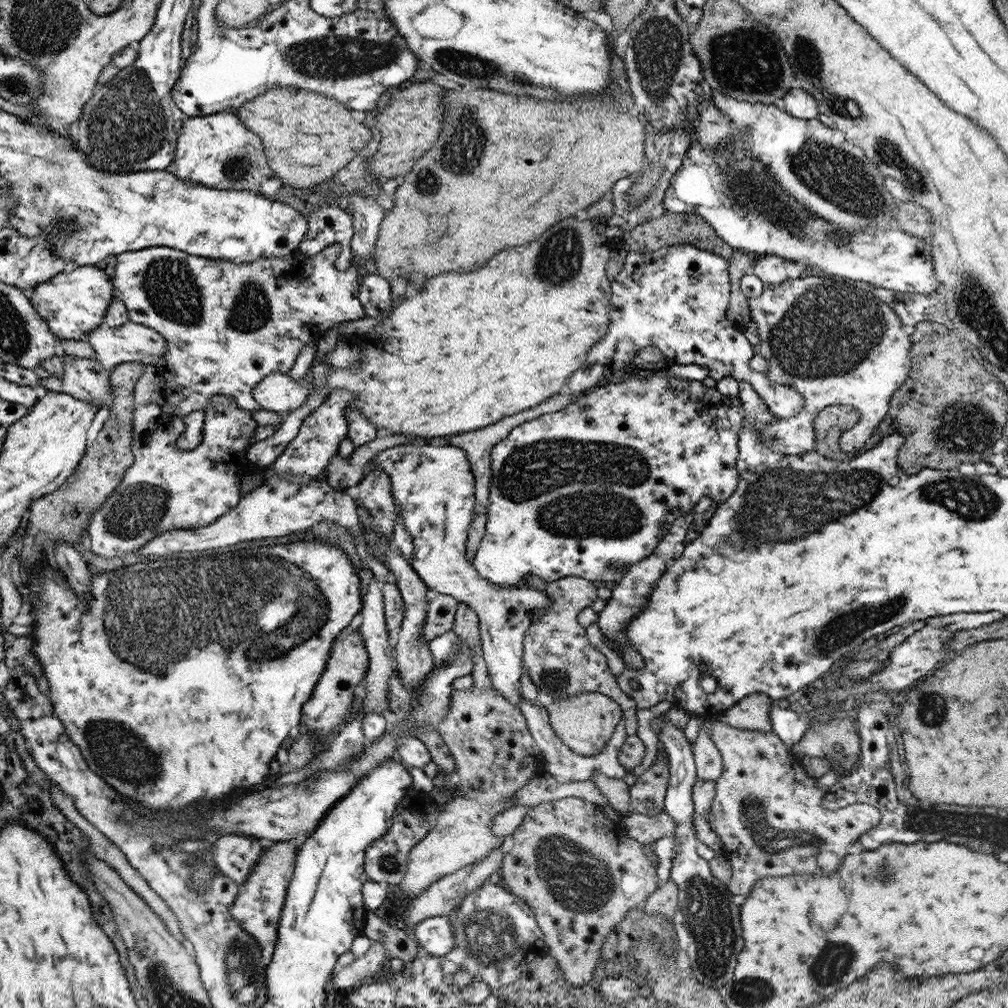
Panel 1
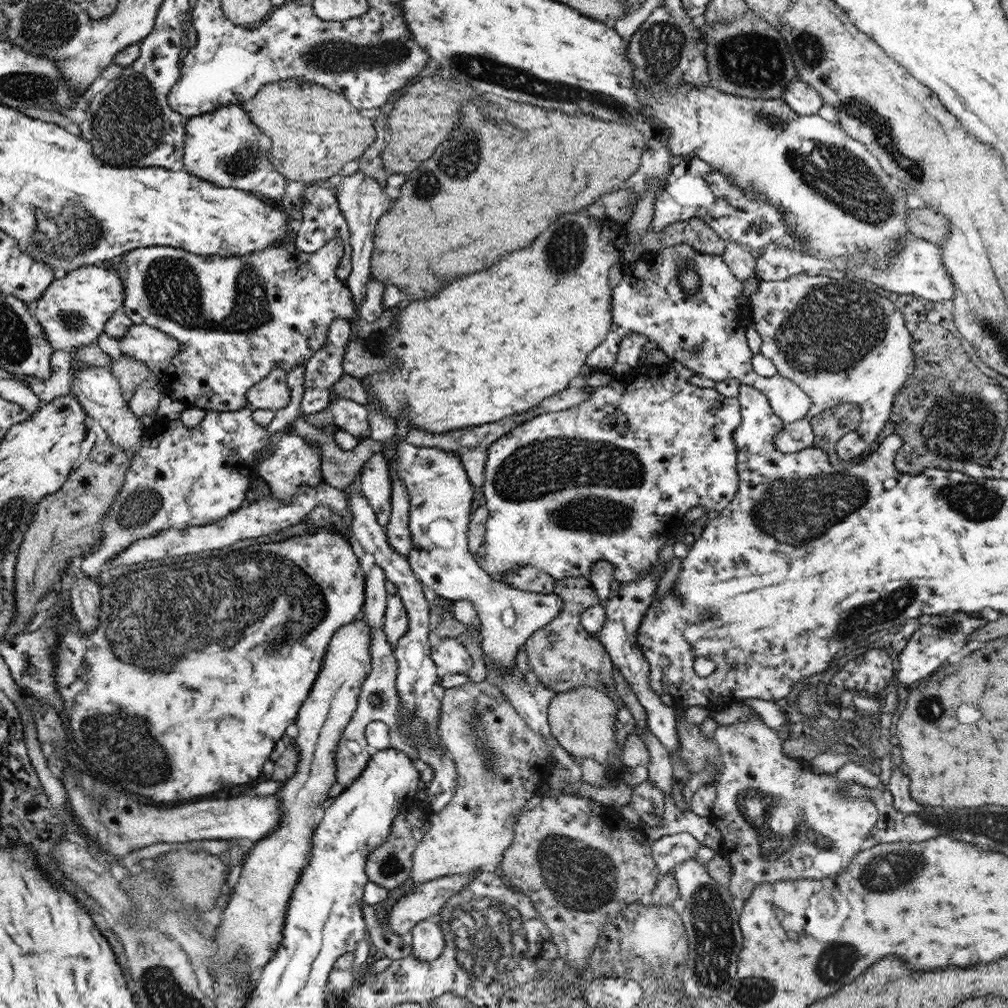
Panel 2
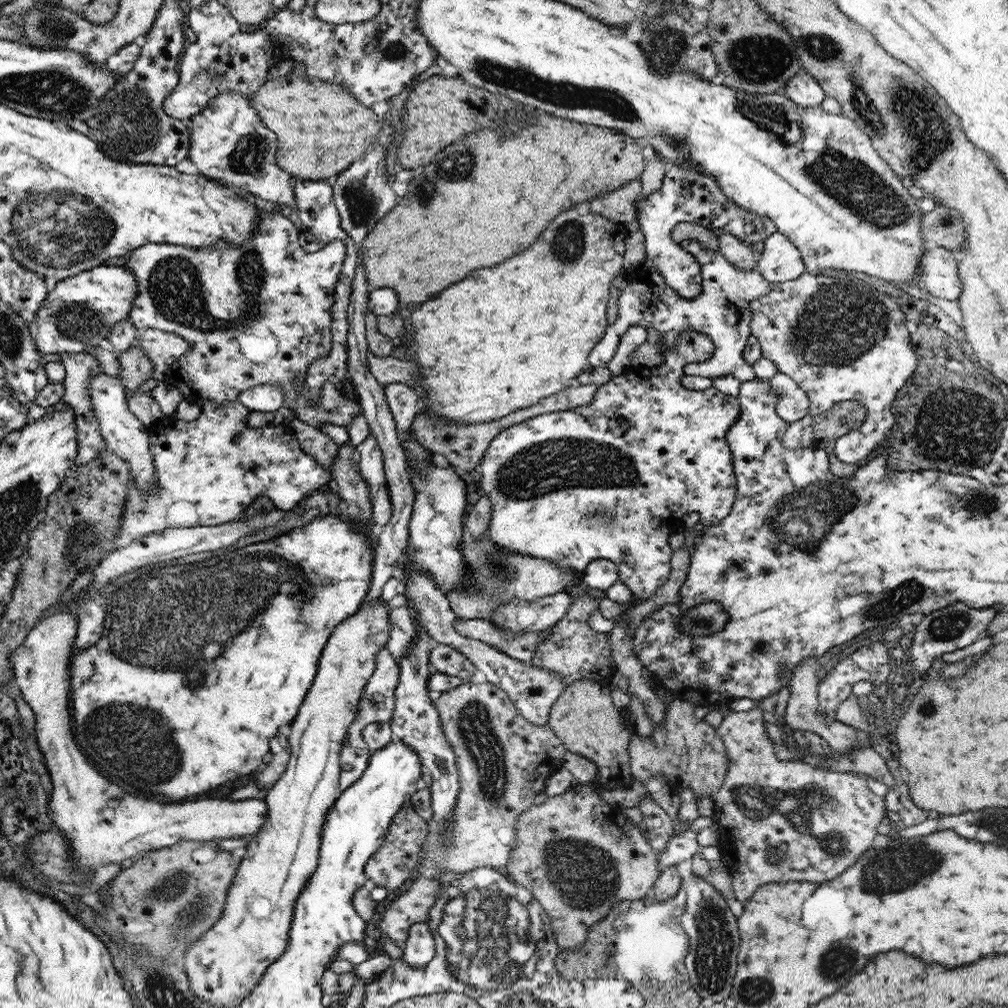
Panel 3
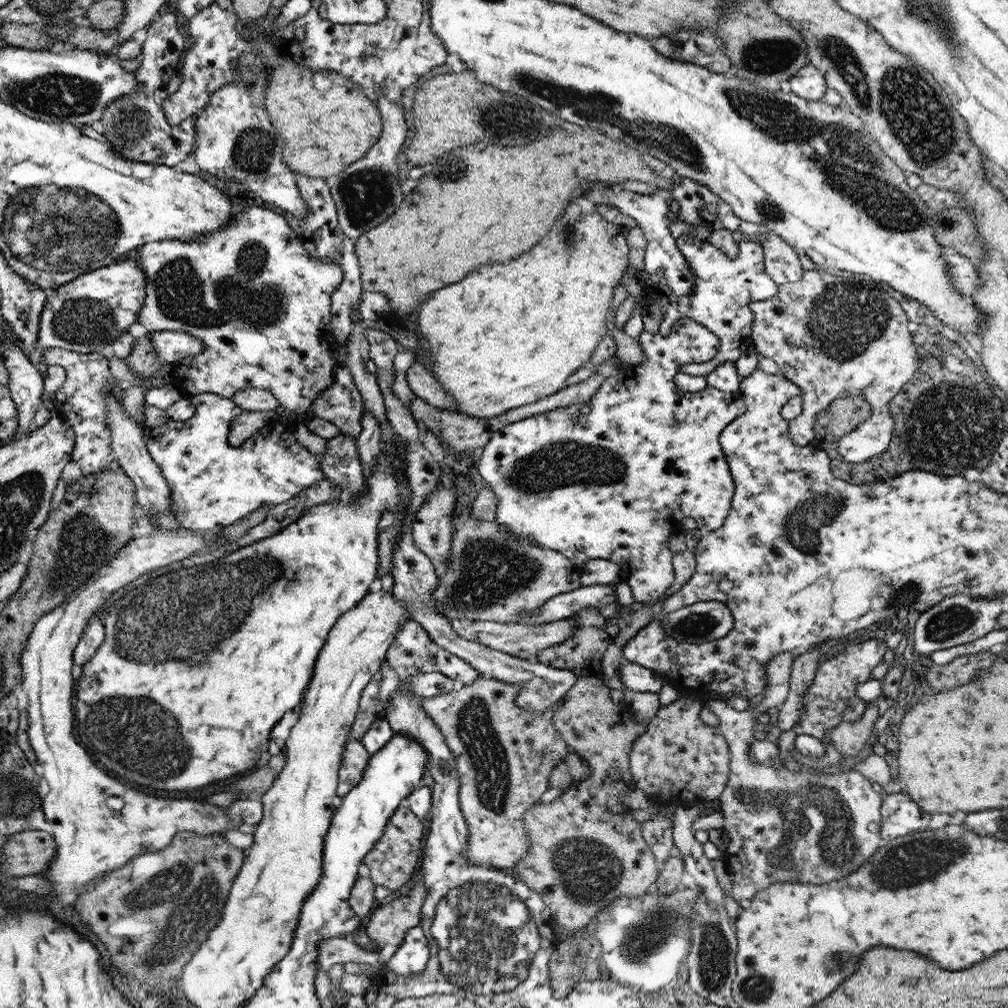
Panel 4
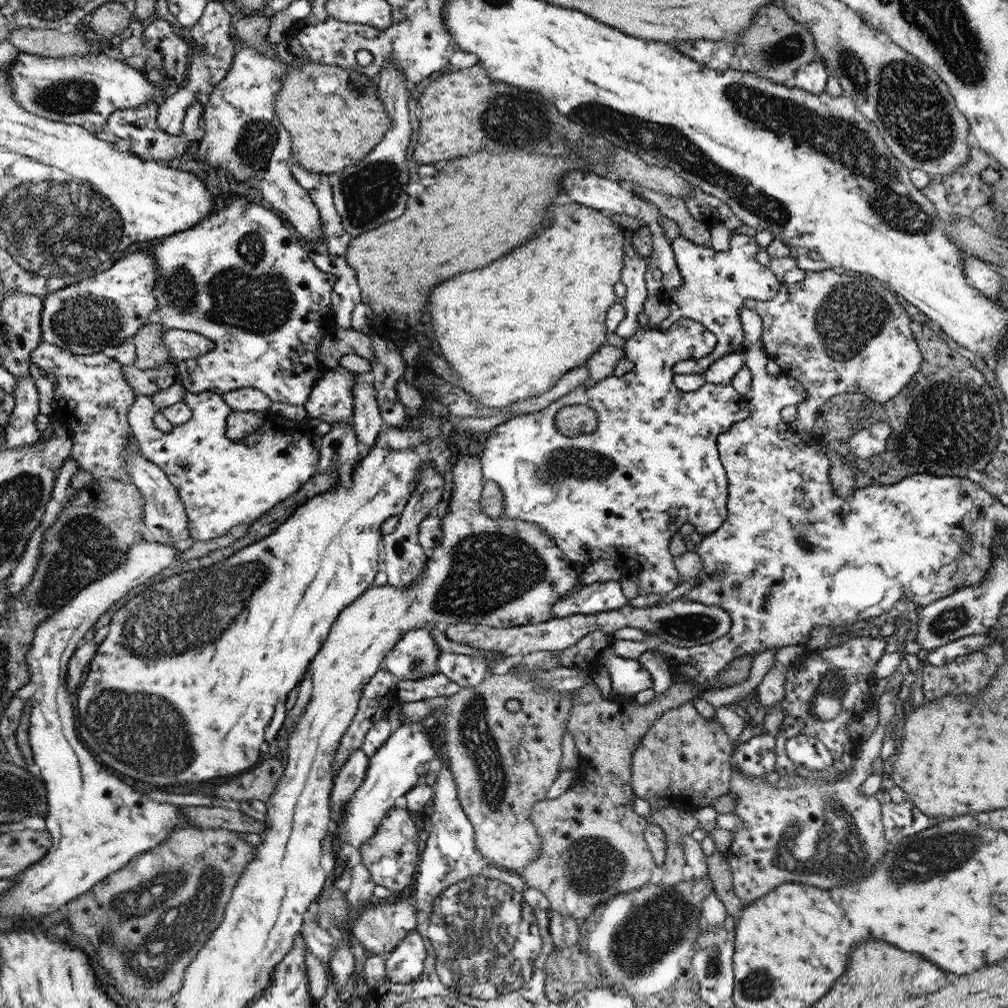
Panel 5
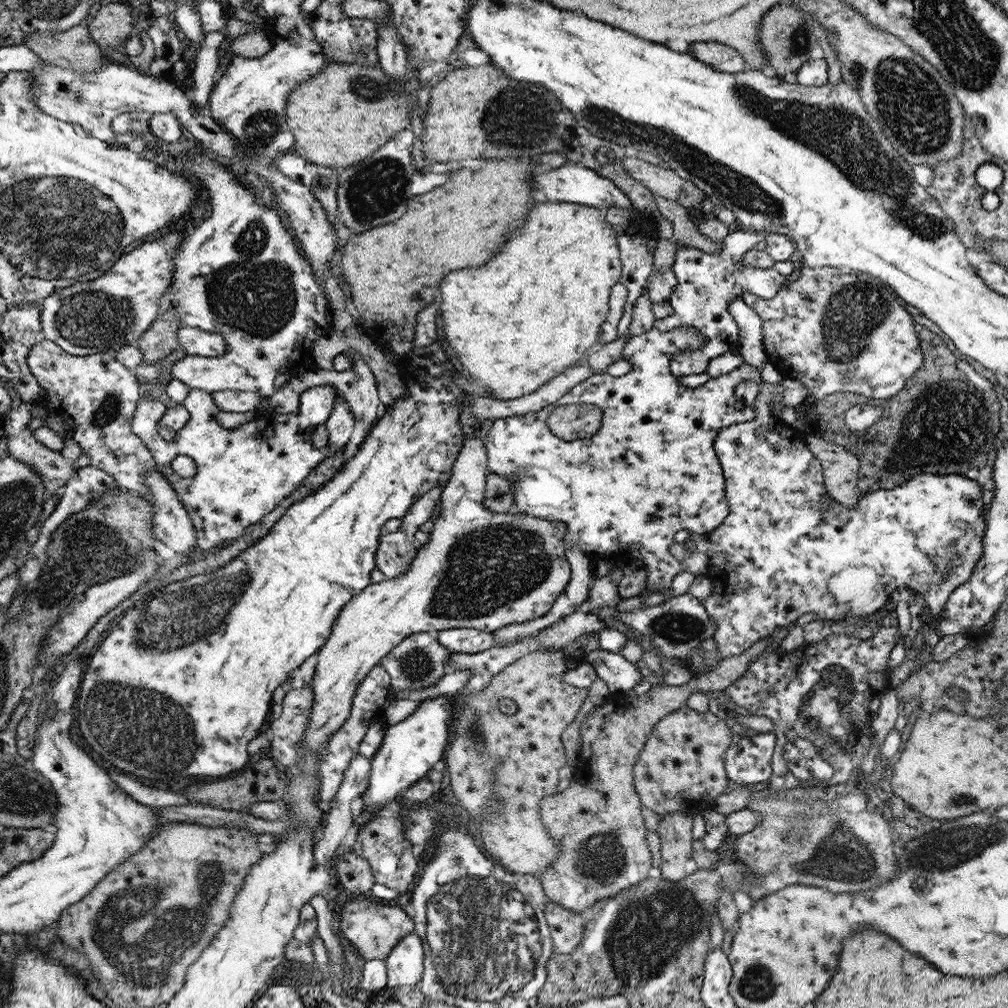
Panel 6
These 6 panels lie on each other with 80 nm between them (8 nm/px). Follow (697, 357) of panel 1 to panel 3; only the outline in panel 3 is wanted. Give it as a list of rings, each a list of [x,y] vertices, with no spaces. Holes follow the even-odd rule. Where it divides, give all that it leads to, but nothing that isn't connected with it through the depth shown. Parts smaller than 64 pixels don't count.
[[[776,231],[760,246],[754,244],[757,267],[752,270],[738,270],[723,254],[709,249],[697,240],[683,240],[679,244],[685,255],[696,259],[701,274],[701,292],[694,298],[684,298],[664,283],[664,277],[645,260],[640,270],[626,275],[628,285],[618,298],[618,316],[612,327],[604,332],[604,338],[596,344],[590,354],[592,367],[606,367],[614,358],[623,334],[632,326],[649,327],[657,330],[664,338],[662,344],[673,347],[683,332],[698,332],[708,335],[715,344],[710,360],[692,362],[685,365],[684,372],[690,376],[714,377],[733,374],[740,382],[755,379],[755,372],[744,362],[744,352],[748,352],[748,340],[752,340],[752,303],[757,298],[770,293],[770,283],[785,282],[800,277],[806,272],[804,261],[798,249],[783,234]],[[779,373],[771,380],[771,387],[778,396],[776,412],[782,420],[793,423],[806,416],[810,399],[788,375]]]

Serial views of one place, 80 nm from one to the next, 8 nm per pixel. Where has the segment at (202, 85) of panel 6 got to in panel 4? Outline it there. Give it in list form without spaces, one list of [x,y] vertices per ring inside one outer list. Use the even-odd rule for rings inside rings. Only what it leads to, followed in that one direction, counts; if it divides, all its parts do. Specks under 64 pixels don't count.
[[[172,11],[157,17],[158,22],[147,28],[147,38],[141,50],[142,63],[134,71],[139,86],[132,96],[123,96],[111,102],[103,111],[97,126],[111,147],[128,160],[165,164],[173,167],[184,162],[196,142],[195,117],[188,116],[179,125],[172,125],[163,111],[163,100],[179,90],[182,54],[186,50],[186,38],[178,34],[178,18]]]

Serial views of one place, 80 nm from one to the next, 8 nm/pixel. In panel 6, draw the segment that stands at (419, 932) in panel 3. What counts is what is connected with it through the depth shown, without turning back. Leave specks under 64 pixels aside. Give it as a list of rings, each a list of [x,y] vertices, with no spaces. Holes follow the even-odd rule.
[[[412,933],[400,940],[391,954],[384,959],[387,970],[387,986],[412,987],[423,975],[422,940]]]

